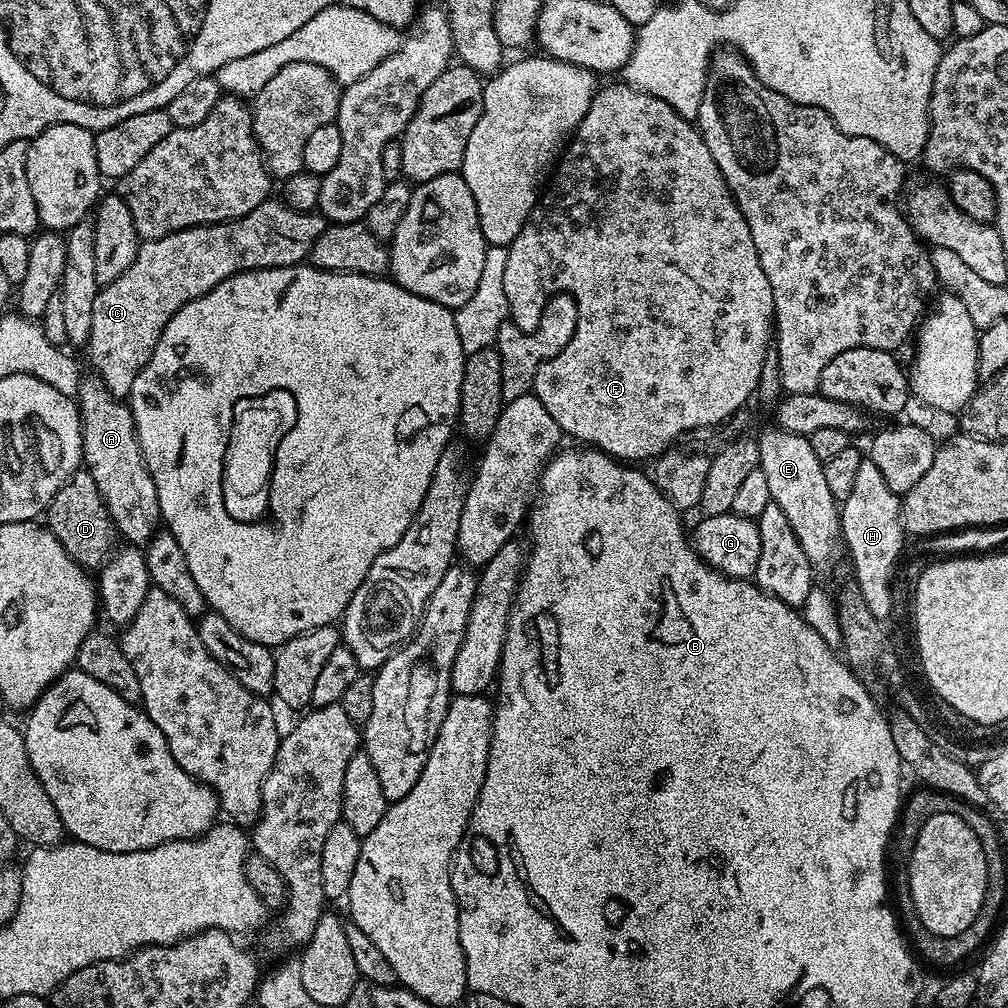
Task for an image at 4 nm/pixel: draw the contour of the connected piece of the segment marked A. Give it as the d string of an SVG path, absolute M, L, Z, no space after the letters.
M95 374L81 375L79 400L83 467L90 474L90 478L94 478L94 486L98 486L98 494L102 494L110 510L117 533L123 539L125 536L129 545L147 546L152 543L162 521L158 490L140 449L131 407L121 397L110 394L102 378Z

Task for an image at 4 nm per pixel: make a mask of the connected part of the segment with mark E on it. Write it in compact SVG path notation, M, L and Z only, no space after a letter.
M771 426L758 436L760 466L758 471L766 474L772 503L782 506L782 512L794 529L794 538L802 542L802 550L817 573L828 572L835 566L841 552L840 509L830 486L826 486L824 461L814 454L806 436L787 432L782 427Z

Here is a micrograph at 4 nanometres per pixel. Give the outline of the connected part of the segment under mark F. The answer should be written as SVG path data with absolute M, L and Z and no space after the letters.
M617 82L617 84L608 84L597 91L595 98L590 102L590 110L586 110L586 118L582 118L582 122L576 128L574 135L569 139L558 163L555 165L554 171L551 173L550 179L547 181L546 187L541 191L536 205L532 207L532 212L528 215L528 220L522 226L522 230L518 234L518 238L514 238L512 243L507 245L508 257L506 258L506 275L503 276L506 289L506 302L508 303L508 314L510 322L514 326L518 326L518 330L523 332L532 332L540 324L540 319L546 314L544 308L548 304L548 299L551 296L556 296L559 292L569 292L576 299L576 333L567 337L564 349L560 351L554 358L550 358L546 362L542 362L542 366L538 366L538 374L534 374L534 382L532 383L532 392L538 398L538 402L542 402L542 406L546 406L546 411L550 413L550 418L554 418L554 422L558 422L561 433L565 437L573 436L573 441L579 442L584 446L591 446L600 449L608 456L615 456L621 462L640 462L636 460L655 461L656 457L662 453L669 451L673 447L672 444L680 435L691 434L698 428L706 428L709 430L715 429L715 424L731 421L732 417L737 412L745 407L751 396L757 395L760 387L760 374L762 372L762 362L766 350L770 347L770 341L774 336L774 294L770 282L766 282L766 273L762 271L762 262L758 258L758 250L754 250L754 238L750 238L750 226L746 226L746 218L742 214L742 210L737 206L736 200L732 197L732 191L728 189L728 184L722 178L722 170L718 170L718 162L714 162L714 154L710 154L710 150L706 146L706 142L700 136L699 127L691 120L684 120L680 117L669 104L662 102L662 98L646 94L638 88L633 88L631 84Z

